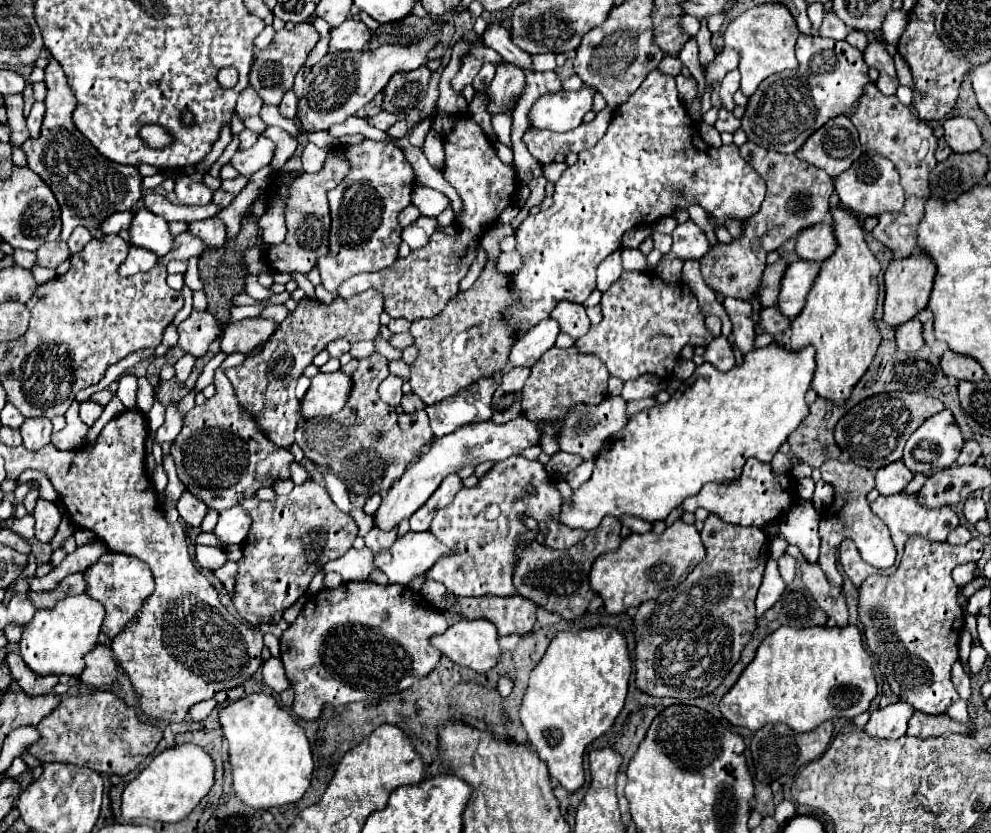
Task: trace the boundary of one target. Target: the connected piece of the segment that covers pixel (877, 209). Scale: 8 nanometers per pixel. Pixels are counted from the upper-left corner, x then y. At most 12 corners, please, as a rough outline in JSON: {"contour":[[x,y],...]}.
{"contour":[[860,155],[834,179],[858,215],[900,211],[904,189],[892,161]]}

